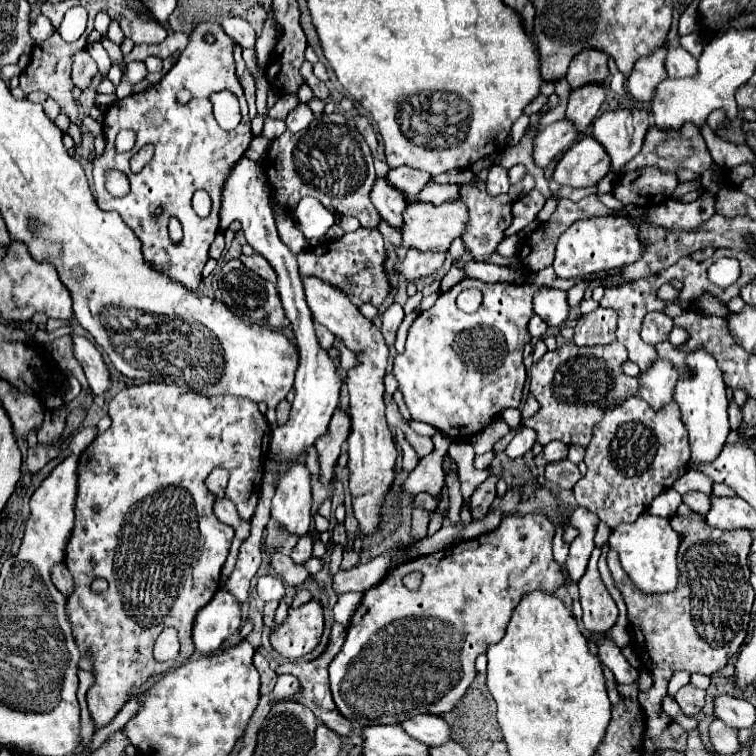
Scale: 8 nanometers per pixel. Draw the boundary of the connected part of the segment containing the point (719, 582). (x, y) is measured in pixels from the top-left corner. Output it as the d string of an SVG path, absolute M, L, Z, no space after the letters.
M702 514L688 516L672 516L670 526L682 534L680 550L678 550L678 570L680 578L672 592L664 594L644 594L640 592L628 574L622 570L618 554L608 550L608 568L612 578L622 592L628 608L628 622L636 632L644 636L644 652L642 664L652 674L652 688L638 692L638 702L644 712L648 712L646 720L646 736L660 738L668 728L670 718L662 714L660 702L668 694L668 682L676 670L688 670L712 676L722 670L730 656L738 652L742 646L748 622L750 608L754 602L754 590L748 582L748 552L752 544L750 530L718 530L710 528Z

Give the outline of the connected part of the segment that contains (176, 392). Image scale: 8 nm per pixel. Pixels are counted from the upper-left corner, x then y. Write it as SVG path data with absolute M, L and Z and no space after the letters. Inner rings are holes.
M140 384L140 386L128 386L124 390L120 390L110 402L108 402L108 416L112 418L112 424L106 432L100 432L94 442L80 454L80 462L78 462L78 498L76 498L76 524L70 536L70 542L66 546L66 556L64 556L64 564L68 568L68 572L72 574L74 580L74 592L66 598L66 614L70 618L70 626L72 626L72 636L76 640L76 646L80 650L80 658L84 658L88 652L94 658L94 682L86 692L86 702L90 708L90 716L94 720L96 730L106 726L124 706L128 694L132 690L138 690L140 686L146 686L150 682L156 682L160 678L160 674L170 672L178 666L182 666L192 654L194 654L194 642L192 642L192 626L194 626L194 618L196 612L200 608L204 608L212 596L216 594L218 586L220 586L220 570L226 562L228 556L228 548L232 544L234 538L234 528L220 522L212 510L214 506L214 494L206 488L204 480L206 476L214 470L214 468L226 468L230 472L230 480L226 486L226 498L232 500L236 504L238 516L246 522L252 520L258 498L260 498L260 482L262 482L262 474L264 474L264 464L266 464L266 456L268 456L268 442L270 442L270 426L264 418L264 414L260 414L258 406L250 400L242 400L242 398L226 398L226 396L202 396L194 390L188 390L184 386L176 386L176 384ZM96 578L104 578L108 582L108 588L104 592L94 592L92 590L92 582ZM164 628L176 628L178 630L178 638L180 638L180 654L176 660L170 662L158 662L152 656L152 648L156 638L160 636L160 632Z

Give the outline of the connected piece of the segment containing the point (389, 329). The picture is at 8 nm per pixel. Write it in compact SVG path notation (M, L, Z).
M390 304L386 308L386 312L382 314L382 334L384 334L388 346L394 346L396 330L402 324L402 320L404 320L404 310L400 304Z

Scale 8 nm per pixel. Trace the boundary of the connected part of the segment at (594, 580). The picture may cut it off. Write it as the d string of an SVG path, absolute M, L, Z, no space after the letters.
M598 550L592 552L588 570L578 582L580 604L584 610L582 622L584 622L586 630L588 630L588 626L596 626L596 630L610 630L616 624L618 608L600 578L596 562L598 562Z

